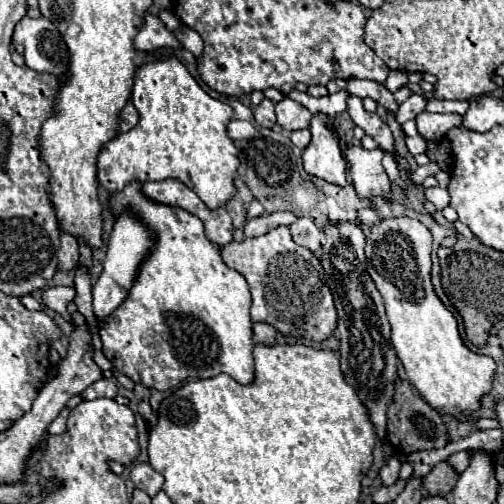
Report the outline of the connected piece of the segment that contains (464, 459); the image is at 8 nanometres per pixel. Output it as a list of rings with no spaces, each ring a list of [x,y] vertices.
[[[462,451],[462,453],[454,453],[448,457],[448,465],[460,475],[466,467],[468,467],[468,457],[472,451]]]

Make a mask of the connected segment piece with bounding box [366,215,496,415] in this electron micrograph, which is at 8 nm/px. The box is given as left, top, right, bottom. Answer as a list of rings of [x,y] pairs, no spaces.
[[[392,217],[392,219],[378,219],[372,225],[372,233],[366,239],[366,269],[376,283],[386,307],[386,317],[392,327],[392,347],[402,361],[410,383],[420,391],[420,395],[430,403],[434,409],[452,415],[468,415],[480,407],[480,397],[490,391],[492,375],[496,371],[496,363],[488,355],[480,355],[470,351],[458,331],[458,321],[450,309],[442,303],[436,295],[430,271],[432,271],[432,233],[430,229],[414,217]]]

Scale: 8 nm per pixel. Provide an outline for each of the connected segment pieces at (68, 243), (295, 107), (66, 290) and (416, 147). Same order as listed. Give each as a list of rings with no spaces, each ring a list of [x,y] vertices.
[[[62,231],[60,233],[60,249],[58,249],[58,269],[74,269],[78,265],[78,241],[74,235]]]
[[[284,97],[282,101],[276,103],[276,117],[282,129],[296,131],[296,129],[306,129],[310,125],[312,113],[304,105],[292,101],[290,97]]]
[[[48,287],[42,293],[42,303],[52,307],[52,309],[56,309],[68,322],[71,322],[71,320],[70,314],[66,311],[66,305],[72,299],[74,299],[74,289],[72,287]]]
[[[422,135],[406,137],[406,147],[408,147],[408,151],[410,151],[410,153],[426,153],[428,141],[426,141]]]

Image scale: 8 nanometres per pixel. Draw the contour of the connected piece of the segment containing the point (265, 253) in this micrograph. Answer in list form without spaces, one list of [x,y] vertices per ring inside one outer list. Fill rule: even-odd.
[[[286,225],[274,227],[266,235],[260,235],[254,239],[244,239],[238,245],[224,245],[222,259],[228,267],[236,269],[248,281],[248,287],[252,293],[252,311],[250,311],[252,321],[266,321],[284,335],[306,337],[312,341],[324,341],[336,329],[336,307],[332,301],[332,293],[326,285],[322,265],[314,257],[312,251],[302,249],[292,241],[290,229]]]

